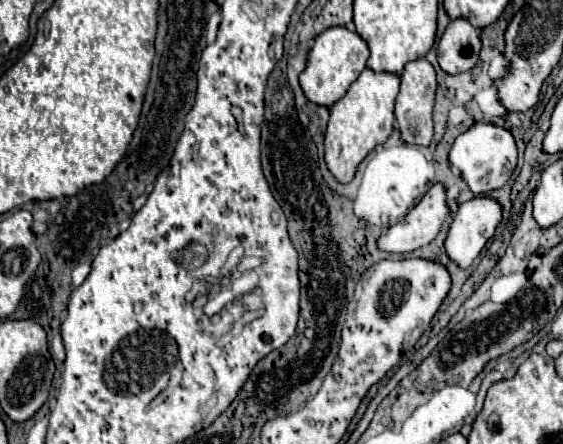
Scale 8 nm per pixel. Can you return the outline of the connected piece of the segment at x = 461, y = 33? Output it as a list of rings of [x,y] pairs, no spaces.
[[[466,19],[450,21],[438,43],[438,63],[444,73],[458,75],[474,67],[480,51],[478,35],[480,31],[476,27],[470,27]]]

